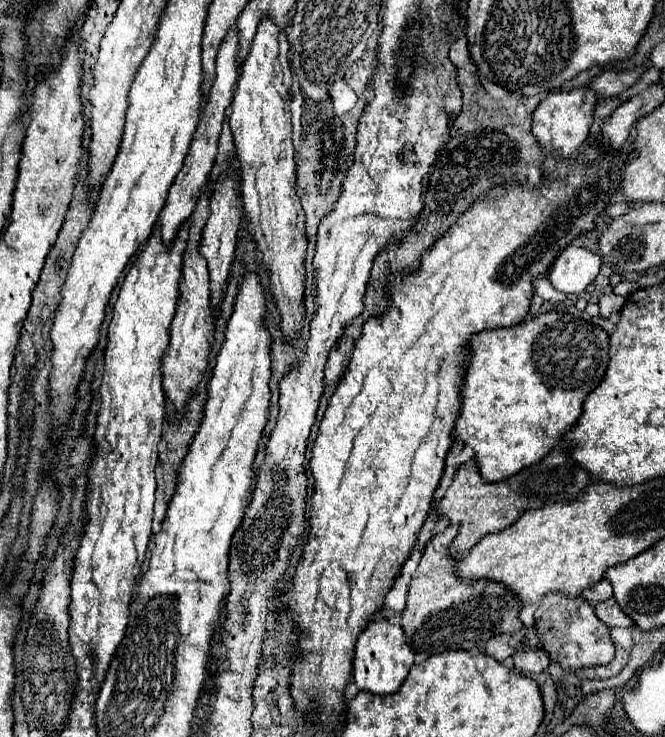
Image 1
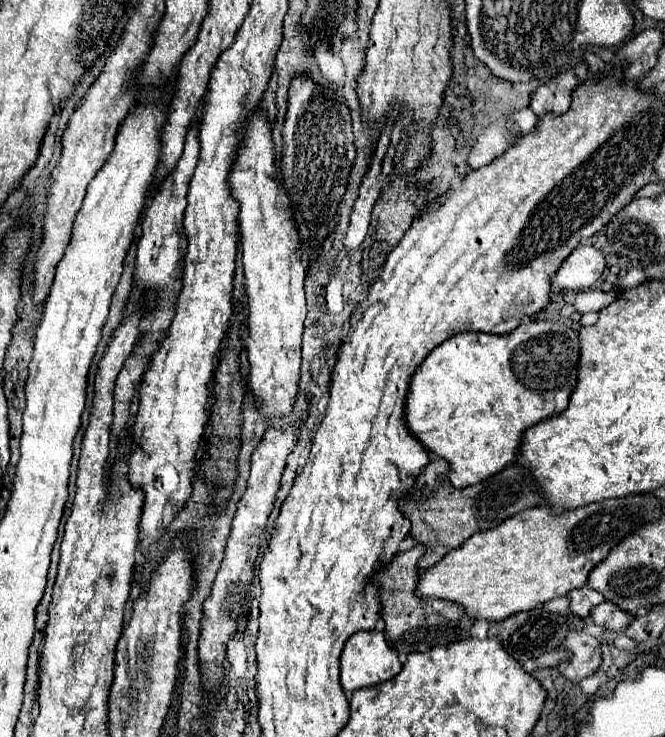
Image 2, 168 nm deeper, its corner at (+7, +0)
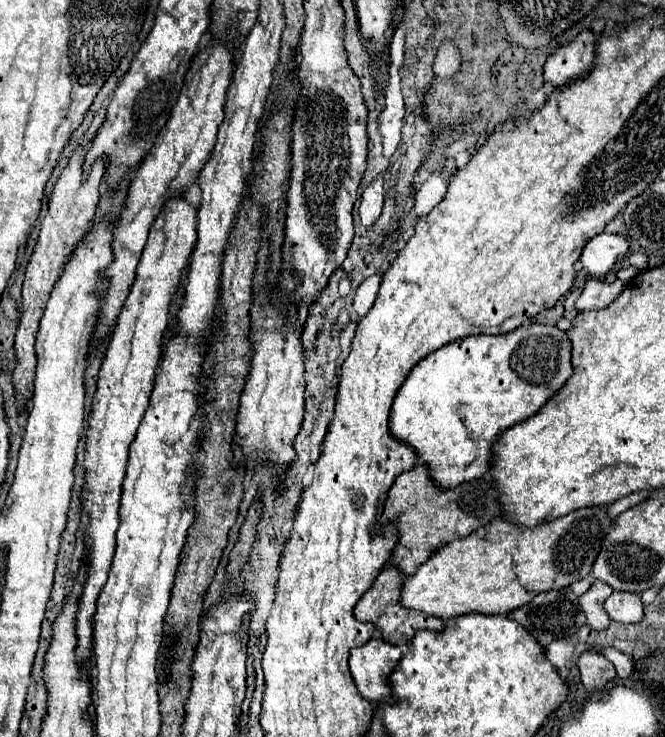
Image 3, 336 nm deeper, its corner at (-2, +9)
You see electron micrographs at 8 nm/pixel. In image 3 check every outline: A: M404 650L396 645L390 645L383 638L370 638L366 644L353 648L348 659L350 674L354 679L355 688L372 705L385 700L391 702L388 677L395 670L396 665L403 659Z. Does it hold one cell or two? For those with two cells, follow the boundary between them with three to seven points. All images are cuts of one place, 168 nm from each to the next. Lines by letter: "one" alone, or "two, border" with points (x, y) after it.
A: one

